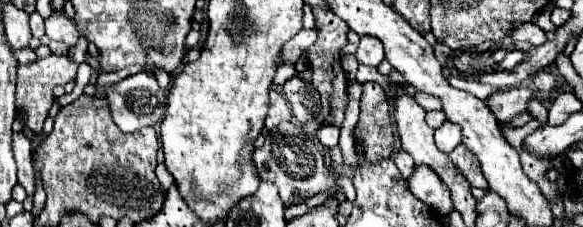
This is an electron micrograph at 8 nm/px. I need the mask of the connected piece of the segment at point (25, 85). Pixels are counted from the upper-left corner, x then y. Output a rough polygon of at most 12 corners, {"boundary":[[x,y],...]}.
{"boundary":[[47,56],[17,70],[17,108],[43,130],[53,88],[76,79],[69,56]]}

